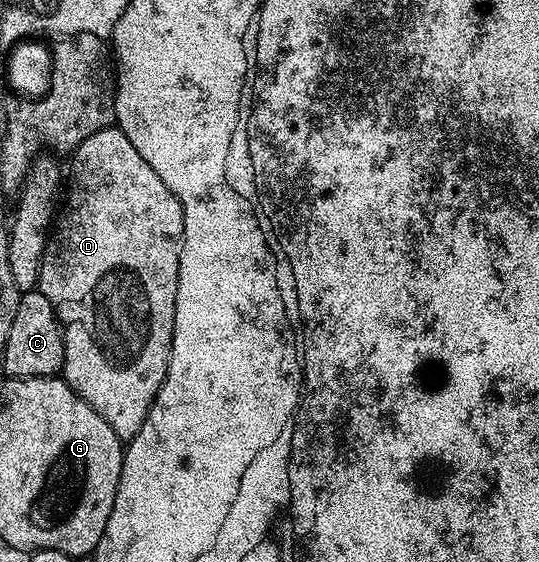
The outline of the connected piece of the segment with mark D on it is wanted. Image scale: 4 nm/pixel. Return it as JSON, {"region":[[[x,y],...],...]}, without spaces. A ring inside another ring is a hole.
{"region":[[[118,126],[98,130],[98,134],[90,134],[82,143],[77,144],[71,153],[72,173],[67,173],[66,180],[72,185],[68,188],[68,205],[64,208],[64,217],[59,217],[50,239],[44,246],[44,257],[40,260],[40,279],[38,291],[46,298],[50,298],[50,306],[54,306],[56,317],[60,319],[64,327],[64,366],[62,378],[75,390],[78,398],[82,398],[118,434],[121,442],[127,442],[135,438],[138,430],[142,430],[142,422],[148,417],[148,407],[154,402],[154,398],[160,393],[162,382],[168,376],[168,363],[172,357],[172,335],[174,334],[174,314],[176,313],[176,299],[178,298],[178,270],[180,269],[180,242],[184,239],[184,211],[180,200],[150,170],[150,162],[134,150],[130,138]]]}

